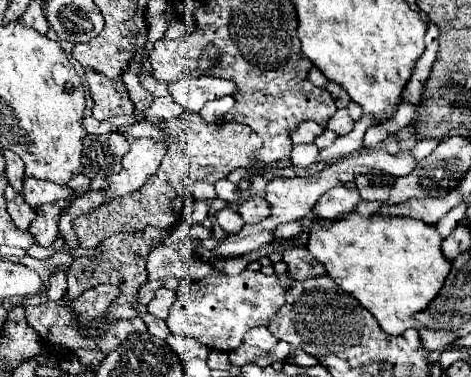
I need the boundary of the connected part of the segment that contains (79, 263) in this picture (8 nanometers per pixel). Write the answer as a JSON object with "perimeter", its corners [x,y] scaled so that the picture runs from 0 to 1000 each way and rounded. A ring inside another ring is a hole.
{"perimeter":[[[312,605],[299,621],[244,621],[210,653],[214,679],[206,679],[206,684],[180,684],[180,679],[159,684],[155,700],[142,711],[142,801],[151,801],[172,775],[197,764],[206,753],[244,753],[244,759],[253,759],[257,780],[236,806],[231,849],[287,844],[295,833],[295,828],[287,828],[291,775],[312,748],[312,716],[308,716],[312,679],[325,658],[325,642],[350,631],[355,621],[359,621],[359,610],[333,610],[333,605]]]}

